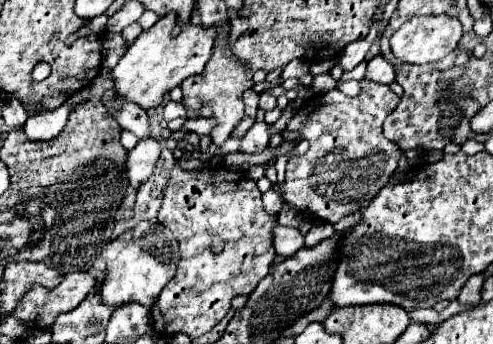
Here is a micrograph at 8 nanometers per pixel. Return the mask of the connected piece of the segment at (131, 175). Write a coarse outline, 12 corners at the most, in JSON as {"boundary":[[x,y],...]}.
{"boundary":[[154,137],[128,153],[128,179],[144,183],[152,175],[162,145]]}

